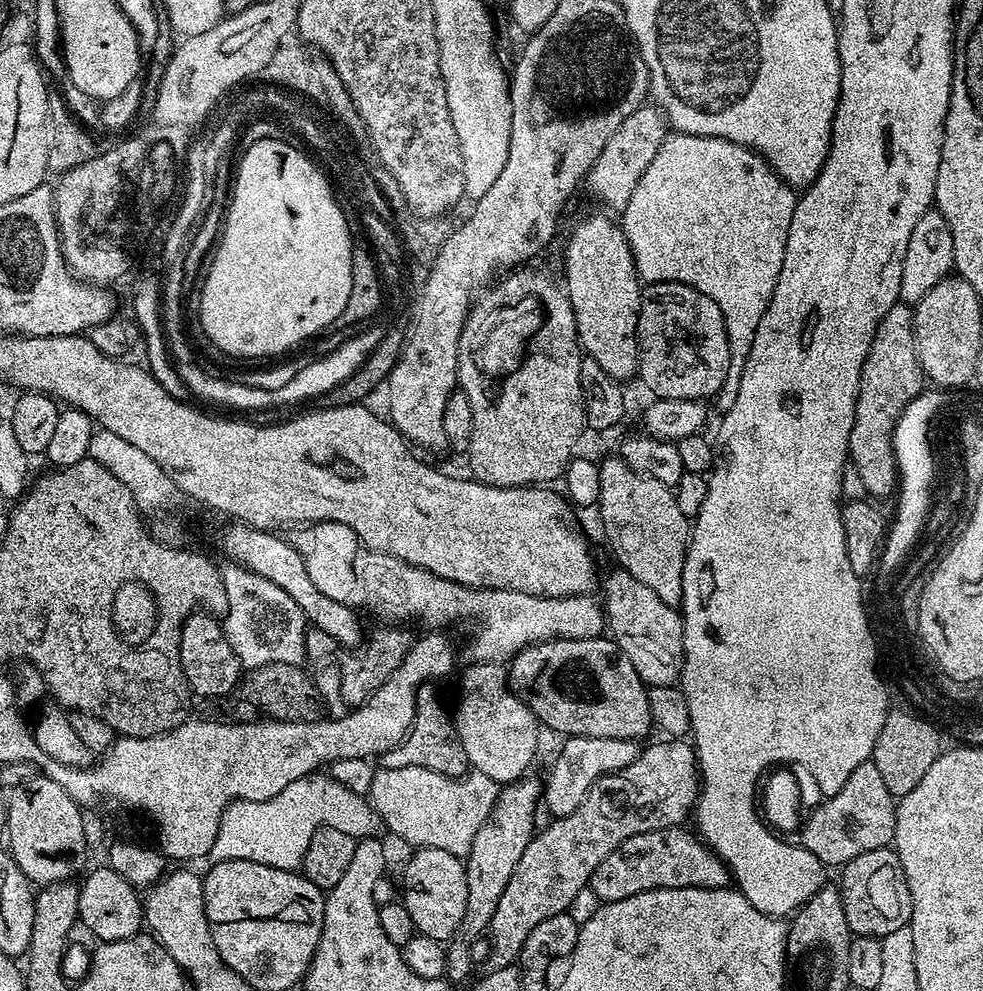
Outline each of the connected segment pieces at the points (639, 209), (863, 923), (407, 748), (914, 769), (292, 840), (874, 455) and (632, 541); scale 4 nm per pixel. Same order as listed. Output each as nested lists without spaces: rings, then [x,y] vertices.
[[[673,131],[665,135],[664,145],[658,150],[658,154],[654,154],[654,162],[646,166],[646,174],[642,174],[634,194],[630,194],[630,202],[622,210],[624,216],[622,227],[630,242],[632,257],[636,260],[636,274],[645,285],[675,282],[697,288],[702,294],[706,294],[706,298],[714,301],[722,314],[730,348],[735,352],[735,359],[743,362],[746,358],[750,358],[750,350],[754,346],[752,336],[758,330],[758,322],[762,322],[762,314],[766,314],[770,306],[770,298],[774,294],[778,274],[782,274],[782,258],[786,254],[786,234],[790,230],[790,218],[794,218],[797,199],[794,189],[768,165],[767,160],[759,152],[753,152],[751,148],[717,136],[695,136]]]
[[[891,847],[866,850],[849,864],[843,865],[838,881],[842,910],[846,910],[846,922],[853,936],[883,938],[894,930],[909,927],[912,918],[912,899],[902,862]]]
[[[431,683],[421,684],[416,695],[416,717],[412,728],[408,731],[404,741],[385,752],[382,764],[385,768],[420,766],[426,770],[436,771],[438,774],[462,777],[469,771],[470,765],[466,758],[466,750],[462,750],[462,742],[456,733],[456,722],[451,711],[444,709],[440,696],[435,692]]]
[[[893,707],[882,726],[882,734],[878,734],[878,742],[874,742],[872,751],[871,760],[874,762],[874,766],[878,766],[886,790],[890,790],[893,798],[910,794],[910,790],[914,790],[914,786],[918,786],[918,782],[922,782],[926,770],[930,770],[930,766],[934,766],[934,762],[942,751],[941,729],[931,719],[925,718],[915,711],[912,712],[907,712],[904,708]]]
[[[313,774],[290,782],[282,794],[269,800],[235,800],[218,822],[218,838],[210,846],[207,859],[212,864],[227,860],[249,860],[287,872],[299,869],[311,835],[324,825],[355,838],[372,838],[382,828],[379,814],[363,795],[351,792],[331,775]]]
[[[903,302],[886,310],[886,318],[878,322],[874,342],[870,342],[870,350],[862,366],[848,455],[850,463],[858,470],[866,485],[868,496],[872,498],[888,495],[891,497],[897,491],[898,473],[896,451],[892,449],[892,435],[906,406],[926,388],[926,377],[918,362],[912,313],[913,309]]]
[[[619,458],[603,461],[600,464],[600,477],[602,478],[602,490],[600,491],[600,520],[604,523],[604,536],[616,555],[615,563],[625,568],[638,582],[650,586],[662,602],[676,606],[682,598],[682,570],[688,553],[688,541],[690,539],[690,520],[678,510],[675,491],[669,485],[658,482],[658,478],[638,474],[626,466],[626,462]]]

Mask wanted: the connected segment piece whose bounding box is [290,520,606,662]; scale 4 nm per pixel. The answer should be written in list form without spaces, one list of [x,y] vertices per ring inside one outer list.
[[[323,520],[317,524],[309,524],[300,526],[295,529],[296,537],[291,537],[291,544],[298,550],[298,554],[302,558],[302,562],[306,562],[306,574],[310,574],[310,582],[314,582],[314,586],[318,586],[318,590],[322,590],[322,594],[326,594],[326,598],[334,598],[334,602],[342,602],[347,608],[363,610],[369,608],[372,612],[377,612],[380,616],[392,620],[388,622],[400,622],[396,620],[421,620],[422,623],[428,624],[424,626],[444,626],[440,624],[448,624],[451,620],[460,620],[463,616],[476,616],[476,633],[472,636],[472,641],[468,644],[468,652],[472,655],[471,659],[476,662],[508,662],[517,652],[521,652],[523,648],[529,644],[540,644],[543,640],[577,640],[578,638],[594,638],[595,636],[604,636],[606,632],[606,613],[599,599],[595,595],[587,596],[559,596],[558,598],[546,598],[545,596],[531,596],[530,594],[522,594],[514,590],[498,590],[497,588],[468,588],[464,584],[455,584],[441,576],[435,576],[430,570],[419,568],[413,564],[407,564],[405,560],[394,558],[390,554],[382,554],[376,552],[373,548],[368,548],[360,539],[358,534],[354,534],[354,530],[350,530],[350,526],[346,526],[342,522],[330,522]]]

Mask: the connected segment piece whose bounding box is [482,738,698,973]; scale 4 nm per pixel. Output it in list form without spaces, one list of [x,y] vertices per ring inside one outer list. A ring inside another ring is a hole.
[[[664,738],[647,747],[626,767],[610,772],[592,783],[573,814],[555,817],[546,829],[537,831],[526,846],[508,885],[502,892],[488,931],[489,956],[482,963],[485,973],[511,967],[518,959],[530,930],[546,918],[569,911],[580,892],[589,885],[594,870],[618,846],[636,834],[679,827],[691,815],[698,791],[698,765],[695,747],[680,738]]]

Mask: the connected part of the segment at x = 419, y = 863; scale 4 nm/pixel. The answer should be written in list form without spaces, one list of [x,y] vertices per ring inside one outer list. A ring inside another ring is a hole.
[[[417,847],[404,868],[402,903],[410,910],[417,933],[448,942],[459,929],[466,911],[467,870],[465,861],[446,850]]]

